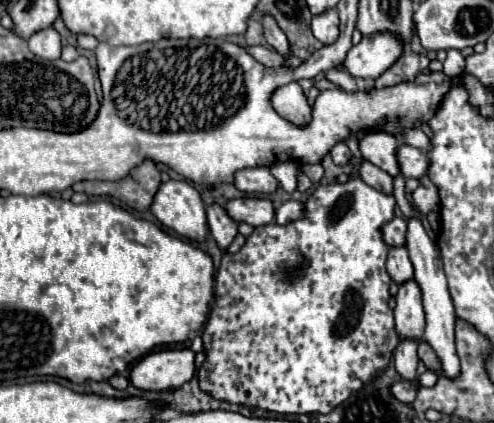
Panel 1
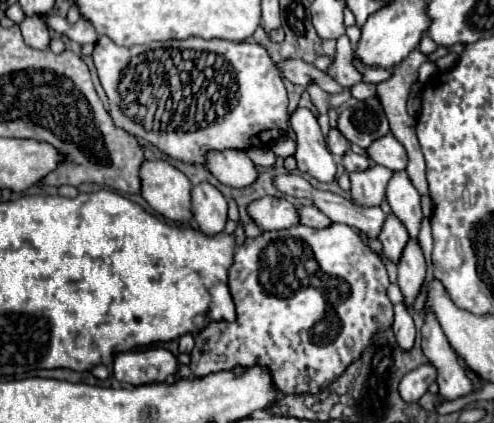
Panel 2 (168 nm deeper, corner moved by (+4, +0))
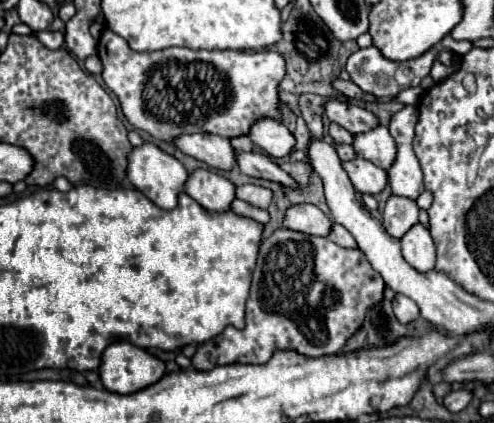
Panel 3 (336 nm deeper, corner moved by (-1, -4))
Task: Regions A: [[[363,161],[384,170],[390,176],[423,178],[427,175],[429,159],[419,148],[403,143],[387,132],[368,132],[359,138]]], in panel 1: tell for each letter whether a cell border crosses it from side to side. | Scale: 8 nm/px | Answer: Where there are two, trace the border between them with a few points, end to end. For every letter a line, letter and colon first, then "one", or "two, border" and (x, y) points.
A: two, border (402, 142), (398, 145), (396, 153), (401, 173)

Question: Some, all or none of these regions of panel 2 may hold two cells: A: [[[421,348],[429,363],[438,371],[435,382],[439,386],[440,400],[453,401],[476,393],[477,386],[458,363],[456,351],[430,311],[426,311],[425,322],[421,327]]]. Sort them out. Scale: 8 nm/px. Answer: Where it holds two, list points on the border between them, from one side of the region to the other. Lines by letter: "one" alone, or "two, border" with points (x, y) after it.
A: one

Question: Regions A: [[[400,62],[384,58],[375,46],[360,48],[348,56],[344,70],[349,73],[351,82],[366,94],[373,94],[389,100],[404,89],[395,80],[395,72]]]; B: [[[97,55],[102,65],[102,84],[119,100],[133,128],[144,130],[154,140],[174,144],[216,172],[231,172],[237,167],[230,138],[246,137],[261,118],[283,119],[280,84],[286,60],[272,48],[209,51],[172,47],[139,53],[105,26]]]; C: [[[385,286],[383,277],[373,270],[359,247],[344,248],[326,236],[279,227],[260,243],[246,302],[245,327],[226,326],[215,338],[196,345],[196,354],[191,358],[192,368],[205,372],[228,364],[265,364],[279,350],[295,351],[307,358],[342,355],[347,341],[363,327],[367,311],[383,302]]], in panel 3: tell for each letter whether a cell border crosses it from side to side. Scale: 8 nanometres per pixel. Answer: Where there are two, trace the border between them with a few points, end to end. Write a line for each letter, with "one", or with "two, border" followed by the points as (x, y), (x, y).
A: one
B: two, border (229, 139), (211, 132), (198, 132), (183, 134), (174, 143)
C: one

